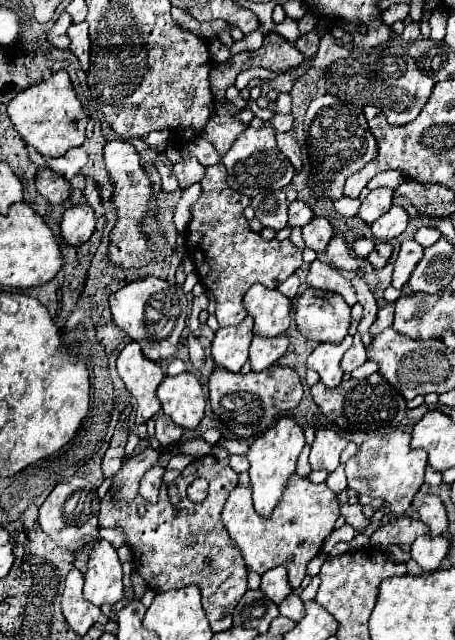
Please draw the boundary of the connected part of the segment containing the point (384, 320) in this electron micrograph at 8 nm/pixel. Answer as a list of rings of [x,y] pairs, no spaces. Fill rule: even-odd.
[[[386,305],[386,307],[382,307],[382,309],[378,311],[376,321],[374,321],[372,327],[370,327],[372,337],[376,337],[378,333],[382,333],[386,327],[392,327],[392,317],[394,317],[394,305]]]

